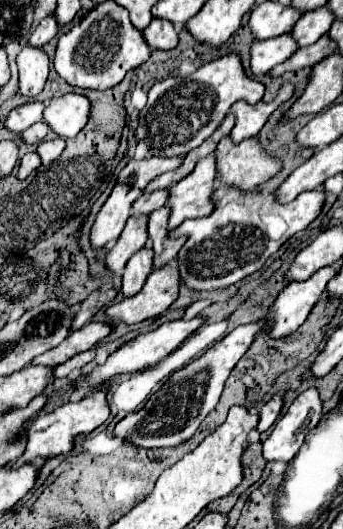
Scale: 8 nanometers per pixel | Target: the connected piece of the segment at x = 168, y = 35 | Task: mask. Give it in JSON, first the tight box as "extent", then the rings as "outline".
{"extent":[143,19,179,49],"outline":[[[153,19],[149,27],[143,31],[147,37],[147,43],[153,49],[173,49],[179,43],[179,33],[175,31],[175,25],[167,19]]]}

